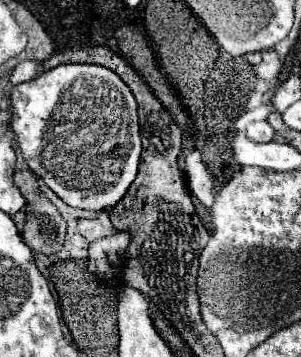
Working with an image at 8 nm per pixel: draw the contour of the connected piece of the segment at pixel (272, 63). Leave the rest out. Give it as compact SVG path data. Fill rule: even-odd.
M261 51L261 55L263 55L263 61L255 67L255 71L257 71L257 75L261 75L263 79L269 81L269 79L273 79L273 77L279 75L281 61L277 59L275 51Z

